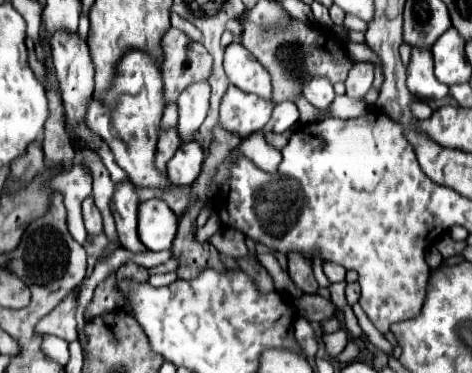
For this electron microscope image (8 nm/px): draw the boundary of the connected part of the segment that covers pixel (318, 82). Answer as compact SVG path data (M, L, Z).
M315 77L313 81L303 83L303 97L315 107L319 109L319 121L321 119L329 119L329 107L335 99L333 93L333 85L327 83L323 77Z

